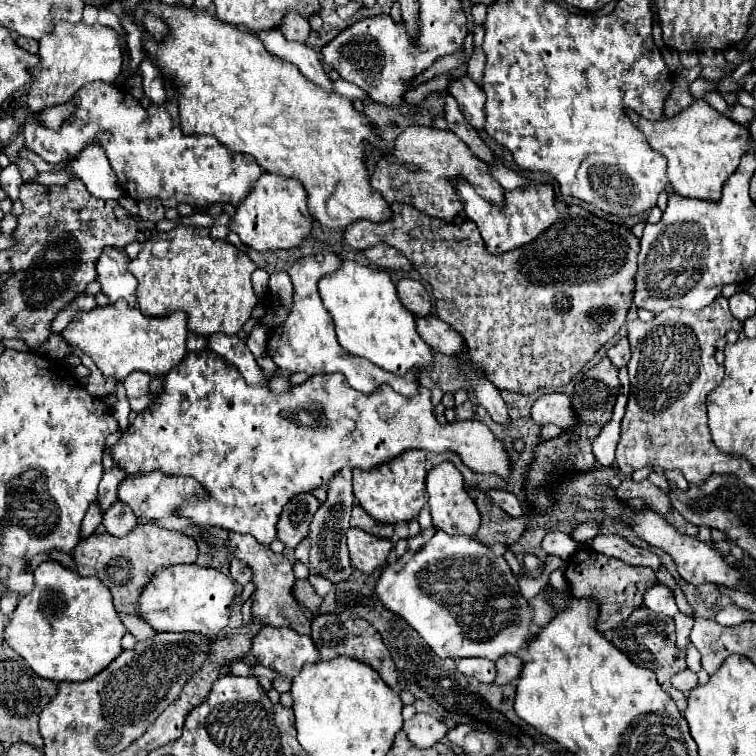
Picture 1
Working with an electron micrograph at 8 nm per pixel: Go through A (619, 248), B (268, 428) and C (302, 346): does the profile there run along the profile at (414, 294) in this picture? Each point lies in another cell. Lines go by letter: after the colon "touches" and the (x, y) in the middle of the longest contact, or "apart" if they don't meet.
A: touches (433, 303)
B: apart
C: apart

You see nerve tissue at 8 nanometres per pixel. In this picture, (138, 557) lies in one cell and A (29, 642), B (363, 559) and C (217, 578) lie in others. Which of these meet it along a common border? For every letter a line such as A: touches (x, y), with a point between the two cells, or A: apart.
A: touches (103, 584)
B: apart
C: touches (152, 574)

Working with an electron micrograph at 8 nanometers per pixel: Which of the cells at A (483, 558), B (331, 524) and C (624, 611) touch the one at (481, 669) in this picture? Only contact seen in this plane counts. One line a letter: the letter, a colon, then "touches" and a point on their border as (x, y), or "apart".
A: touches (476, 656)
B: apart
C: apart

